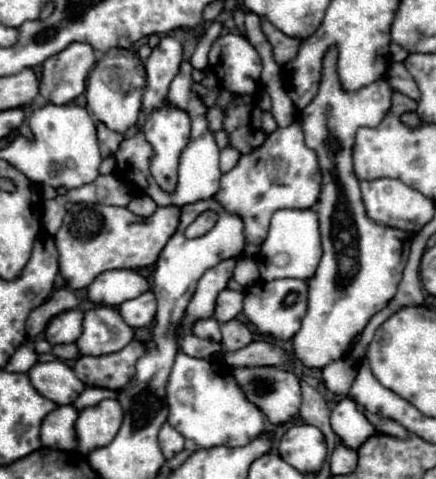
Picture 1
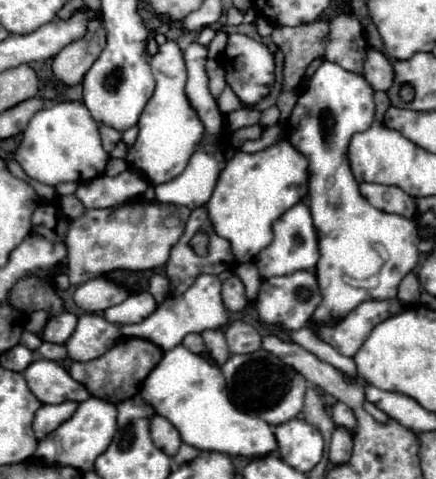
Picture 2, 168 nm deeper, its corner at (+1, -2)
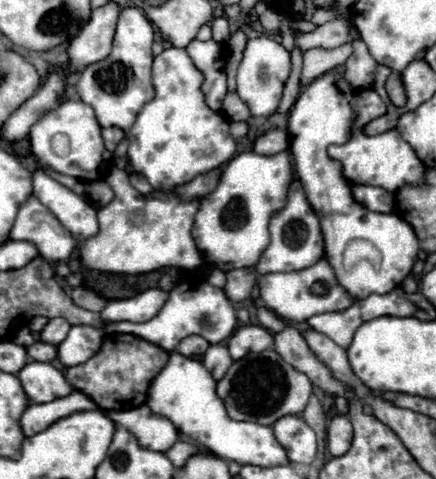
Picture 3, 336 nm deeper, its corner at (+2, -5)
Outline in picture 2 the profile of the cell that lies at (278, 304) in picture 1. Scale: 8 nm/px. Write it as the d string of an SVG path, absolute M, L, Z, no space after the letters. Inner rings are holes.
M297 271L293 275L283 275L283 277L271 277L261 283L259 295L255 299L255 309L261 321L269 325L279 325L283 331L299 331L305 327L319 305L321 295L317 287L317 279L313 271Z

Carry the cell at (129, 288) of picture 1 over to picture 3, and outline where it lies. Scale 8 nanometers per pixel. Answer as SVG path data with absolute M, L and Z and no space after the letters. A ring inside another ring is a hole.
M82 286L72 290L72 300L74 300L78 306L82 306L82 308L86 308L86 310L92 310L92 312L100 312L100 310L104 308L104 304L106 304L104 298L100 298L98 294L94 294L94 292L90 292L90 290L82 288Z

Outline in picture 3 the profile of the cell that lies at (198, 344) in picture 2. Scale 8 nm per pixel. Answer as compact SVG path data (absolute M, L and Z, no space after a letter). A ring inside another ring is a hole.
M188 336L178 344L178 352L182 356L202 356L208 350L208 342L202 336Z

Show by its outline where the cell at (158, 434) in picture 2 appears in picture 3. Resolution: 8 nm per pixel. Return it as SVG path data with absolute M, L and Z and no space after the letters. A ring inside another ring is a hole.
M146 404L130 410L108 412L108 416L114 424L132 432L142 448L166 452L178 440L174 424L168 418L154 414Z

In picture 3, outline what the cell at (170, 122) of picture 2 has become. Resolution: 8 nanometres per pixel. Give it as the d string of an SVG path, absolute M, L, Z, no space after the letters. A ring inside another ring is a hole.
M168 48L154 58L152 84L156 88L156 96L148 104L144 104L144 108L140 110L140 116L136 116L136 122L126 132L128 160L134 172L144 174L148 178L154 190L170 192L176 186L190 182L194 176L226 164L236 152L236 140L228 132L226 118L220 112L208 108L204 102L204 94L200 88L202 82L204 82L204 74L192 64L192 58L184 48Z

